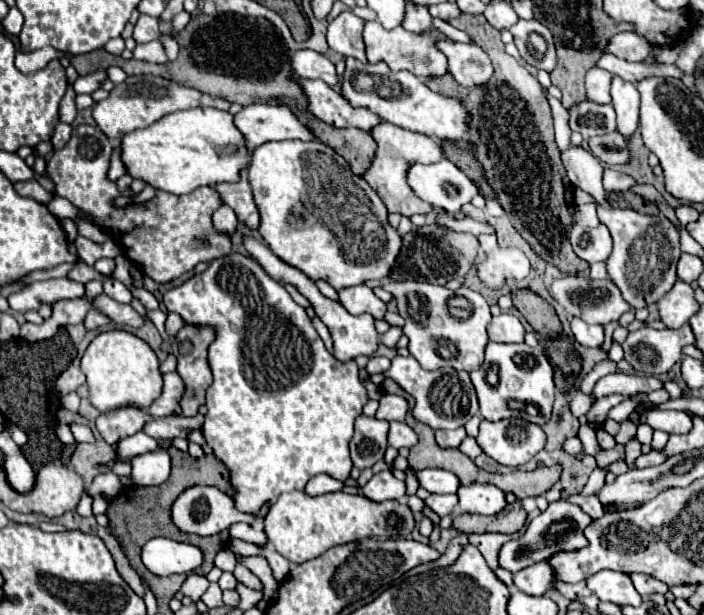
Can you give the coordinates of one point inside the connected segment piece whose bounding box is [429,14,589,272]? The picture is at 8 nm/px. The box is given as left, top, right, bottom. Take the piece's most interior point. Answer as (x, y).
(512, 132)

